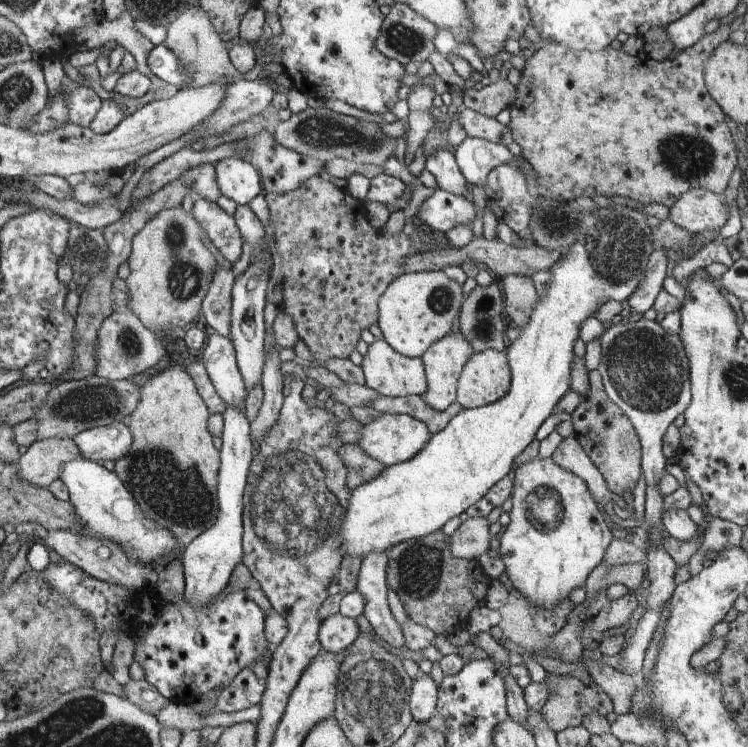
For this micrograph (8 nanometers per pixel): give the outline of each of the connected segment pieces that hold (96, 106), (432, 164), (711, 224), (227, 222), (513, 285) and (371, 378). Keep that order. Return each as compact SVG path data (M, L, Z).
M90 87L72 88L66 94L66 104L69 105L70 123L88 128L101 111L103 101Z
M453 149L438 150L426 160L426 170L436 178L438 189L454 194L454 196L463 196L470 188L460 166L457 164Z
M694 188L684 192L674 206L670 206L666 211L666 218L670 222L695 235L706 230L721 230L729 219L723 197L706 188Z
M202 198L198 200L191 211L198 224L208 234L214 246L222 256L234 265L242 255L243 239L233 216L229 216L213 201Z
M510 274L500 281L500 285L504 291L504 310L520 330L524 329L539 300L532 278Z
M376 339L369 345L361 368L365 375L365 385L380 395L404 397L420 395L428 391L424 362L420 357L406 357L388 345L384 339Z

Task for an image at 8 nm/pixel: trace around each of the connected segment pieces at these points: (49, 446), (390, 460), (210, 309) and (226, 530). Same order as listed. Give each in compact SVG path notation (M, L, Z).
M64 438L35 441L19 460L19 476L32 487L50 487L63 465L81 458L75 441Z
M384 413L372 422L362 425L360 430L360 448L369 456L380 460L386 467L413 459L429 443L432 433L427 422L417 420L405 413Z
M218 263L214 272L213 283L210 284L208 295L201 305L201 314L206 322L225 338L231 338L231 291L234 283L232 268L224 268Z
M228 407L223 415L224 429L222 438L222 465L221 475L219 476L218 484L218 522L214 524L214 527L208 528L205 532L202 532L197 539L193 541L183 552L182 561L184 566L184 576L186 576L186 600L194 606L206 606L212 598L216 598L218 594L224 590L228 585L232 571L236 565L243 562L243 529L242 524L242 510L244 509L244 494L250 473L251 463L254 461L256 454L254 453L253 446L251 444L250 437L250 419L245 416L244 409L236 409Z

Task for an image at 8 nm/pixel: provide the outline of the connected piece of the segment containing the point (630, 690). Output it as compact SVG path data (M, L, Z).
M587 662L586 667L593 683L604 689L614 702L614 712L618 716L630 713L632 696L638 688L637 677L617 671L604 663Z

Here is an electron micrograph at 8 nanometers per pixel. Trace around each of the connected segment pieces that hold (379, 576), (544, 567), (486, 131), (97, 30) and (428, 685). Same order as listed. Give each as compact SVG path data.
M386 550L370 552L370 555L363 558L356 589L366 600L363 616L370 622L374 633L402 652L408 649L402 629L392 616L387 602L387 564Z
M536 458L520 466L514 472L515 488L512 494L510 524L503 528L498 536L500 556L506 566L506 575L512 587L518 590L534 608L558 610L559 604L565 601L574 588L584 588L593 573L600 566L610 543L615 540L614 534L604 522L602 508L596 504L586 482L572 474L570 470L560 468L552 458Z
M469 107L458 114L458 122L466 131L467 137L477 137L506 147L513 142L510 128L500 124L495 118L475 112Z
M126 8L116 21L104 19L100 23L88 24L82 30L78 30L75 34L75 42L82 45L85 53L89 53L93 49L101 49L107 42L115 41L121 50L134 55L138 72L148 76L153 87L164 88L165 83L150 72L147 60L155 45L142 36L136 29L134 21Z
M422 674L414 680L413 696L410 696L410 709L416 723L427 722L436 714L438 686L429 674Z

